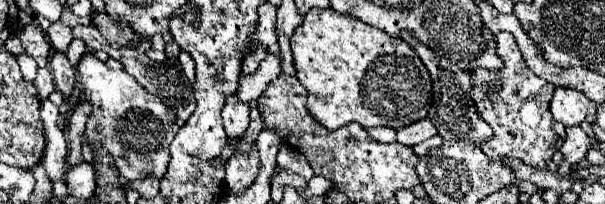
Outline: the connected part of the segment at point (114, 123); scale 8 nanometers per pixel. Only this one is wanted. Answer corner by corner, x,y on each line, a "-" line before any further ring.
87,52
79,66
77,74
81,78
81,102
91,100
91,116
87,122
87,138
99,138
105,150
115,158
115,166
125,180
143,180
147,176
161,178
167,172
169,164
169,144
173,142
179,126
175,124
173,110
169,110
157,96
145,92
133,76
125,70
111,70
105,62
97,60

